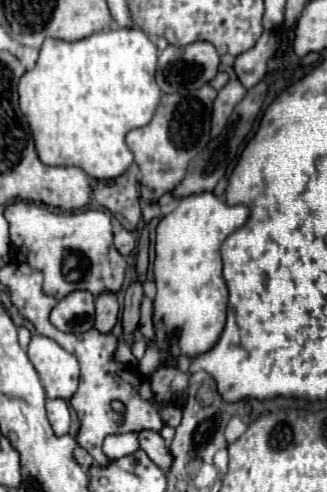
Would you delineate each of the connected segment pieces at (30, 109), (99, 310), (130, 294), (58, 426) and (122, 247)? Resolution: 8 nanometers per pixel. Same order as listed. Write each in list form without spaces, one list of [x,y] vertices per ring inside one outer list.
[[[138,27],[100,31],[74,43],[46,39],[36,67],[24,73],[18,83],[20,109],[32,129],[40,161],[46,165],[78,165],[92,179],[114,179],[122,175],[134,161],[124,135],[134,127],[150,123],[160,101],[160,89],[154,81],[156,59],[156,45]]]
[[[110,291],[100,293],[96,297],[96,329],[100,333],[108,333],[118,319],[118,311],[120,311],[120,305],[116,301],[116,295]]]
[[[134,281],[130,283],[126,295],[124,295],[124,311],[122,311],[122,335],[128,347],[134,343],[134,333],[138,329],[138,317],[140,317],[140,301],[144,297],[142,283]]]
[[[48,399],[46,401],[46,417],[54,429],[56,437],[62,437],[70,429],[70,411],[64,399]]]
[[[122,229],[118,235],[114,235],[114,245],[124,257],[128,257],[136,247],[136,239],[128,229]]]

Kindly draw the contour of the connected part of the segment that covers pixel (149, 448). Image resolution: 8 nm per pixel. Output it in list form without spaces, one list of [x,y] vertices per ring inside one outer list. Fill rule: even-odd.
[[[140,431],[140,433],[138,433],[138,443],[140,443],[140,449],[144,449],[146,455],[148,455],[158,467],[162,467],[164,471],[170,469],[172,455],[170,455],[170,451],[168,451],[168,445],[164,443],[164,439],[162,439],[156,431]]]

